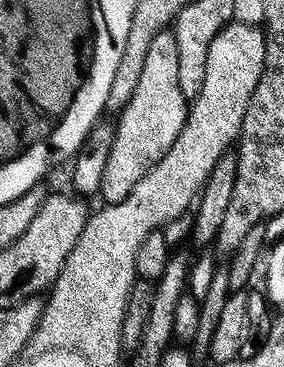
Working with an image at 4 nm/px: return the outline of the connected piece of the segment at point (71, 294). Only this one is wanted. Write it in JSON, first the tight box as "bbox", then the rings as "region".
{"bbox":[28,20,266,350],"region":[[[235,20],[229,22],[219,32],[216,40],[212,40],[212,48],[208,48],[208,68],[204,68],[204,88],[189,103],[184,120],[184,128],[180,128],[180,136],[176,136],[176,144],[164,152],[162,159],[119,202],[107,202],[99,205],[99,210],[89,215],[84,224],[84,232],[80,232],[80,240],[76,240],[76,248],[68,252],[68,260],[64,268],[60,268],[60,276],[50,287],[48,297],[42,307],[42,315],[38,327],[28,340],[30,350],[42,350],[42,346],[82,346],[82,350],[98,350],[98,346],[114,346],[122,350],[120,344],[120,324],[124,320],[122,298],[128,300],[126,286],[134,287],[136,275],[136,252],[140,252],[140,244],[144,244],[144,236],[151,230],[162,230],[165,222],[178,218],[191,209],[199,189],[208,180],[208,172],[212,172],[216,160],[224,156],[237,143],[238,133],[244,124],[244,112],[248,112],[248,100],[252,100],[252,92],[256,92],[256,84],[264,68],[264,52],[266,51],[266,35],[261,29],[249,26],[246,22]]]}

